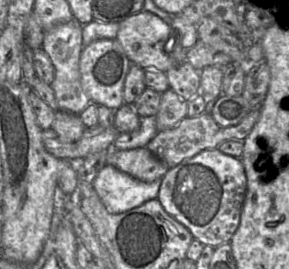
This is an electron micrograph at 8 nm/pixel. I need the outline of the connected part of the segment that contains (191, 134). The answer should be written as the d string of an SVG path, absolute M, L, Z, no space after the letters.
M260 107L253 108L235 126L222 127L218 125L211 114L203 113L197 117L186 116L171 129L159 131L147 144L147 149L162 161L169 169L176 167L182 161L194 157L200 152L217 148L221 143L228 140L242 140L249 135L260 116Z

